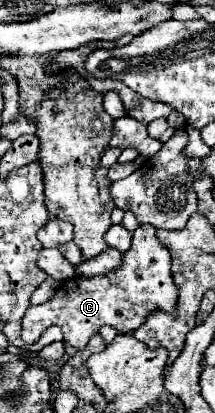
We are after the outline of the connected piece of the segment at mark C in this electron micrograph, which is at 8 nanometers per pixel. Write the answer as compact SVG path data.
M140 225L132 233L132 247L128 253L124 253L124 263L120 269L106 277L68 279L48 303L30 307L26 311L22 319L22 339L26 343L36 343L48 325L60 325L64 341L76 349L84 349L90 337L96 335L102 325L112 325L118 329L118 333L130 333L134 327L140 327L140 323L144 323L144 319L156 307L174 313L176 295L178 291L172 283L168 249L156 239L154 227Z

